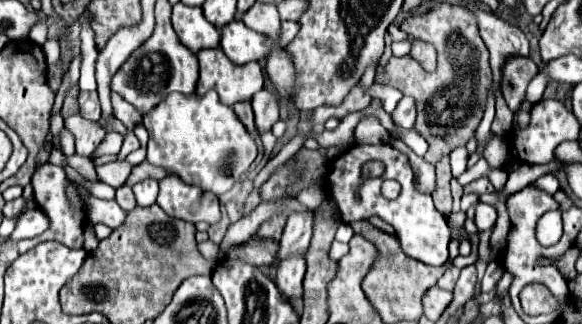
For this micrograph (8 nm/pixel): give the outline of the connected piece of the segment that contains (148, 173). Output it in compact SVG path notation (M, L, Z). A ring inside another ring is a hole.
M143 161L143 163L139 163L139 165L133 167L131 177L127 179L127 185L135 185L135 183L147 179L147 177L153 177L153 179L159 181L159 179L163 179L163 177L167 177L167 175L173 175L173 173L171 173L171 171L165 171L165 169L157 167L157 165L149 165L147 161Z

